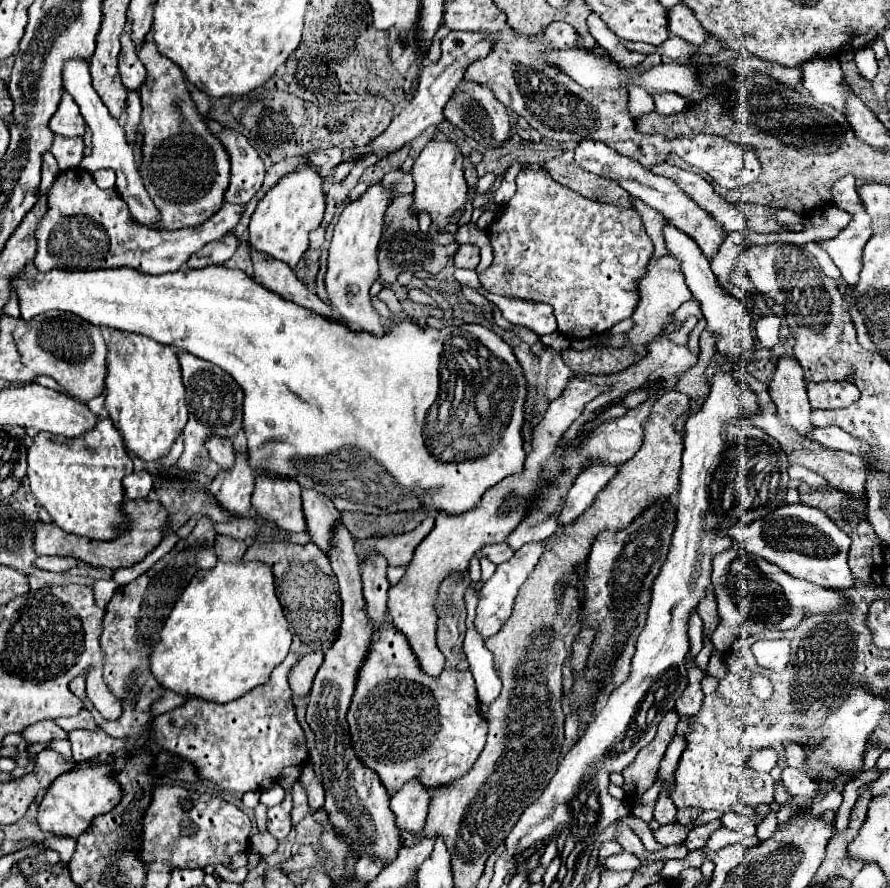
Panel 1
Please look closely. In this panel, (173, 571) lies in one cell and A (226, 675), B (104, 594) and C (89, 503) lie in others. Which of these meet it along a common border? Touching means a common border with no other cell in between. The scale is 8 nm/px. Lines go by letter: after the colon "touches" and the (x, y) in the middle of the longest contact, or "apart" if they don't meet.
A: touches (165, 619)
B: touches (110, 597)
C: apart

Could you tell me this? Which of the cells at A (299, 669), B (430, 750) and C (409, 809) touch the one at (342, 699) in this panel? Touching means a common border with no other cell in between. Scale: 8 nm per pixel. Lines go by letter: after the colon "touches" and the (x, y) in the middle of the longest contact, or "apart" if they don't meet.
A: touches (315, 675)
B: touches (349, 729)
C: touches (394, 820)

